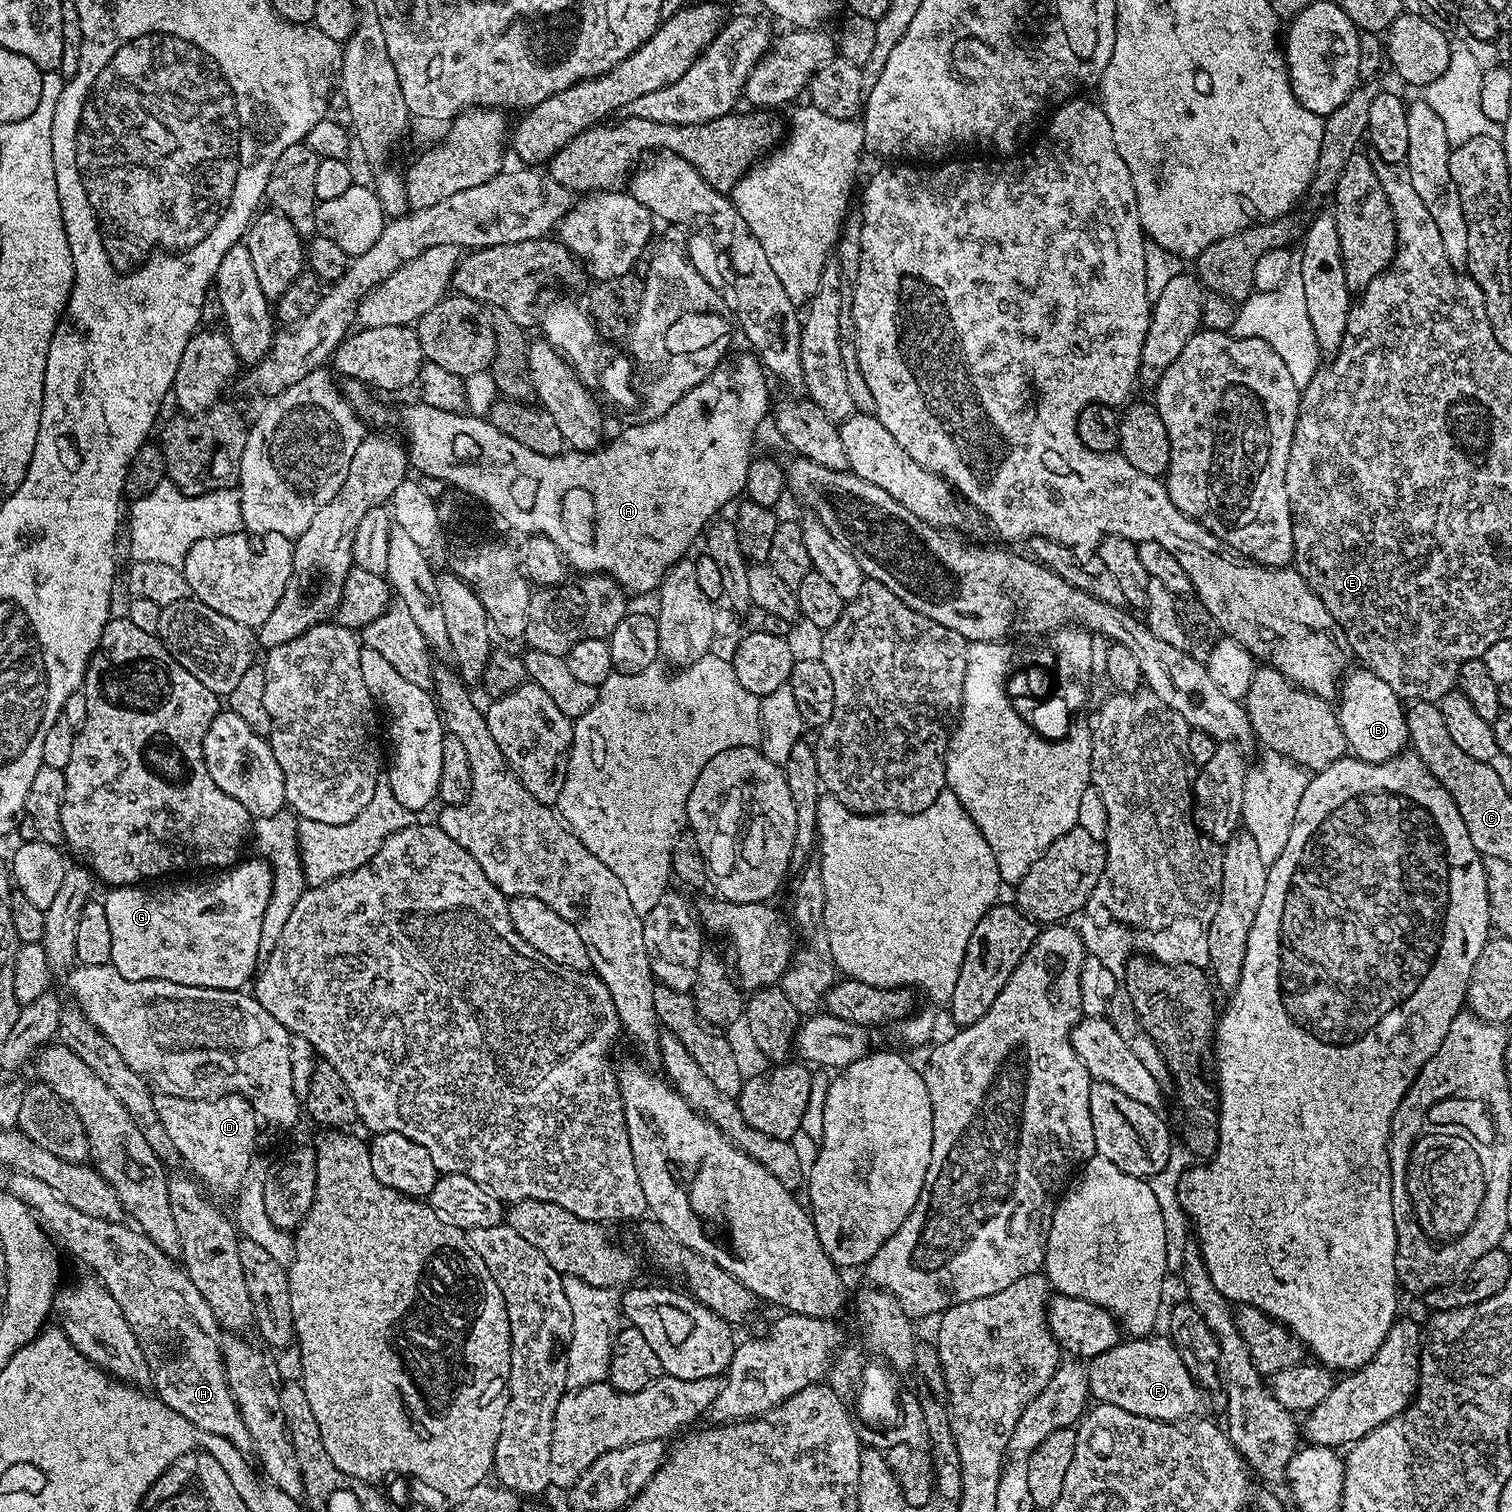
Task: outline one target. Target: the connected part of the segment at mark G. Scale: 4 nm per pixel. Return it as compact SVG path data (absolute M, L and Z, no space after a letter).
M253 858L254 860L241 859L235 866L221 871L220 876L213 884L188 884L185 888L172 888L159 896L156 892L143 892L140 886L127 888L112 888L108 897L103 897L102 903L106 910L106 919L110 921L110 964L115 967L122 977L128 980L158 979L166 982L174 982L182 986L194 986L195 988L223 988L225 990L240 990L245 987L244 983L253 979L258 968L259 961L259 938L261 937L262 918L266 913L267 903L270 902L273 870L265 859Z

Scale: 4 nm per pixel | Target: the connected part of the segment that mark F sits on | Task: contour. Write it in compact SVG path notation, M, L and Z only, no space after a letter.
M1159 1334L1147 1338L1128 1338L1115 1344L1110 1350L1091 1357L1086 1364L1087 1391L1091 1399L1101 1404L1110 1404L1114 1408L1121 1408L1130 1414L1146 1416L1151 1420L1180 1422L1185 1418L1195 1417L1199 1413L1196 1411L1199 1410L1202 1399L1200 1386L1188 1373L1181 1349L1171 1339L1168 1340L1163 1340Z

